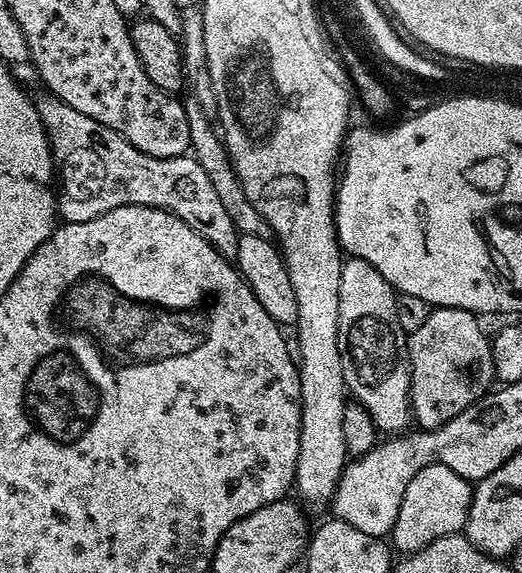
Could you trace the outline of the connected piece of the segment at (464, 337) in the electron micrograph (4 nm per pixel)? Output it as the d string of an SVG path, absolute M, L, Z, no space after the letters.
M433 307L428 313L426 323L418 330L407 333L408 369L410 370L410 394L408 403L411 415L421 429L441 428L450 418L462 414L475 404L481 394L487 393L494 384L492 370L492 345L489 333L480 329L477 313L457 308Z

